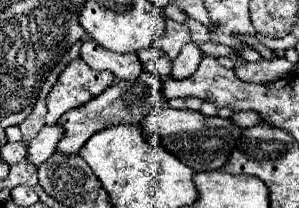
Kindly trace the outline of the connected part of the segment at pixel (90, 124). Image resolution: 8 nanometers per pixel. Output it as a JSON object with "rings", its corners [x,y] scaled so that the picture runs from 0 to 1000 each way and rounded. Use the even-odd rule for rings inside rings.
{"rings":[[[478,337],[458,385],[385,394],[385,404],[371,404],[371,423],[358,423],[358,442],[338,442],[331,462],[318,462],[318,481],[298,481],[271,519],[244,519],[237,538],[217,538],[197,577],[197,596],[211,596],[211,615],[217,615],[217,654],[197,683],[191,721],[224,731],[224,740],[258,740],[271,721],[271,702],[318,635],[351,625],[365,606],[391,606],[391,596],[465,596],[492,548],[505,548],[505,529],[538,519],[552,500],[559,500],[559,471],[545,462],[538,385],[525,365],[512,365],[505,346]]]}

